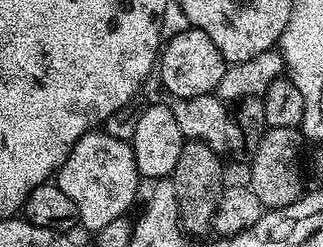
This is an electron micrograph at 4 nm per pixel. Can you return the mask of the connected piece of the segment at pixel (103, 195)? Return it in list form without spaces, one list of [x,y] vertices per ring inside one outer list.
[[[93,131],[82,135],[55,174],[55,185],[70,199],[74,199],[76,215],[81,226],[95,231],[114,223],[114,219],[125,216],[136,201],[142,178],[138,163],[134,163],[131,144],[106,133]]]

